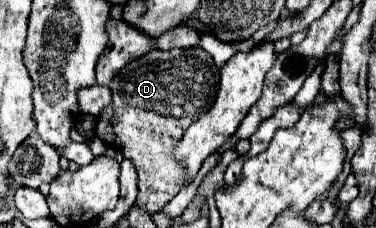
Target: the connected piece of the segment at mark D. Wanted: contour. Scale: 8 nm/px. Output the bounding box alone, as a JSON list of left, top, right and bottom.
[93,46,219,212]

